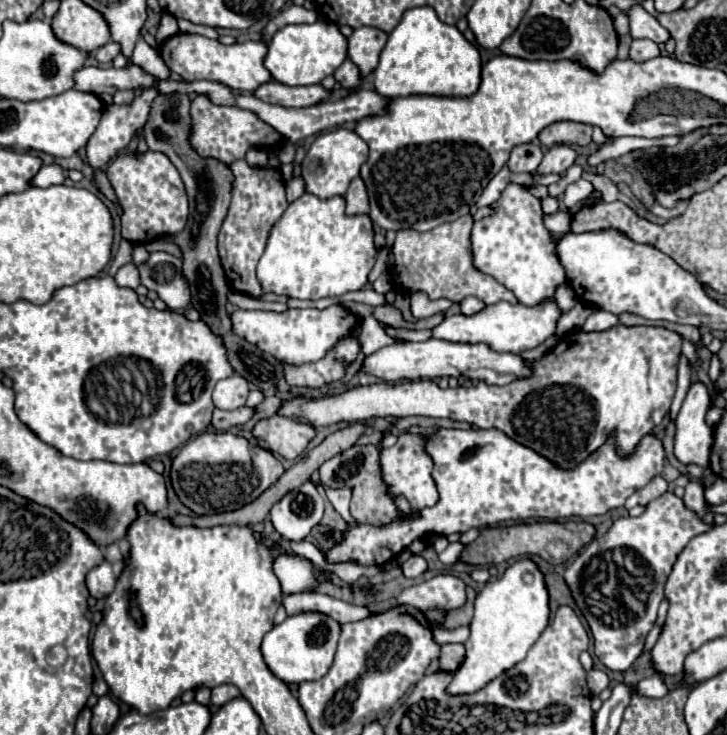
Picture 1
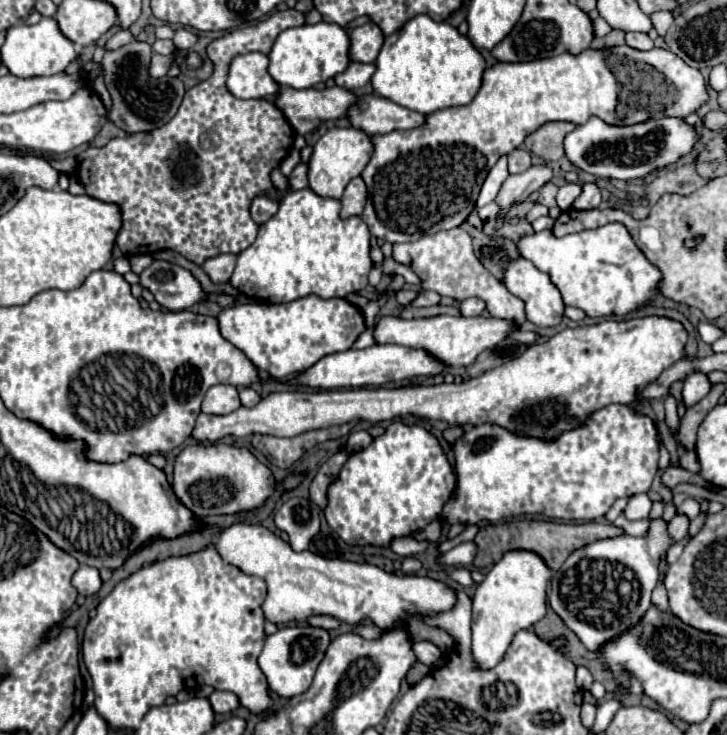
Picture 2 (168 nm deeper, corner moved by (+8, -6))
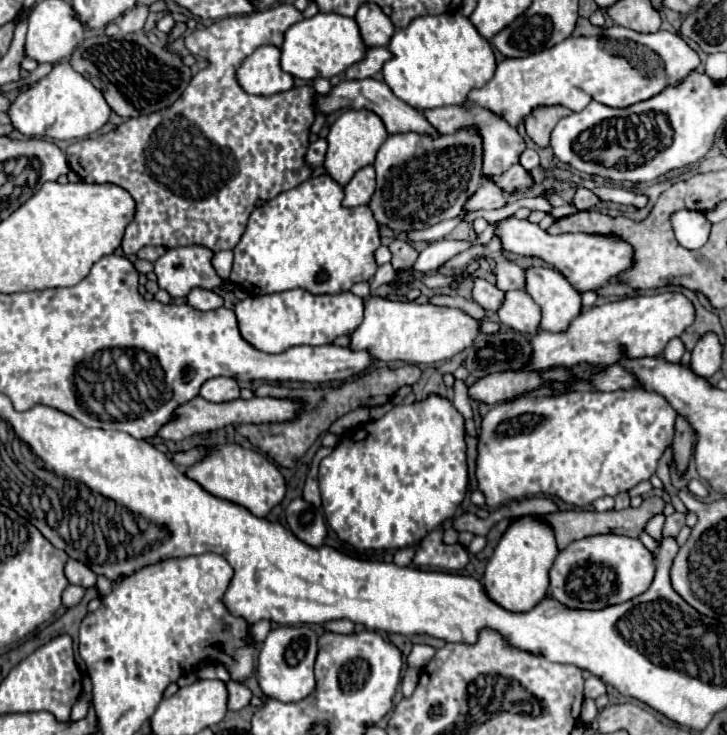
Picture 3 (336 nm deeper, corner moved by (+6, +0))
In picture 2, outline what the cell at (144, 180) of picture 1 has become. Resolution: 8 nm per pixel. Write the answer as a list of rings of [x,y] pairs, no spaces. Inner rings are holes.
[[[295,9],[275,11],[267,21],[261,21],[253,27],[237,29],[207,47],[207,57],[215,63],[215,73],[191,87],[177,115],[163,127],[153,129],[149,133],[133,133],[123,139],[111,139],[105,147],[89,147],[85,149],[77,161],[77,179],[83,183],[89,197],[99,199],[103,203],[115,203],[121,211],[121,231],[117,235],[117,247],[125,257],[139,253],[157,253],[161,249],[177,251],[177,193],[181,193],[181,255],[197,265],[205,259],[217,257],[221,253],[241,253],[257,239],[257,223],[265,223],[279,211],[281,193],[269,181],[271,169],[279,167],[279,163],[287,157],[293,147],[293,129],[277,113],[277,107],[265,99],[237,99],[225,87],[227,65],[235,55],[249,51],[269,53],[275,37],[289,29],[303,25],[303,13]]]

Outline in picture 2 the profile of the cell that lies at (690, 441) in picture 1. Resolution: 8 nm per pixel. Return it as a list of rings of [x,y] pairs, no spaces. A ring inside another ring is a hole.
[[[693,373],[683,381],[683,403],[685,407],[693,407],[695,403],[699,403],[711,389],[711,383],[707,381],[707,377],[703,373]]]

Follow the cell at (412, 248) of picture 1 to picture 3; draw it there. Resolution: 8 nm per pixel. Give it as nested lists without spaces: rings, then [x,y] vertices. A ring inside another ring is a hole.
[[[509,291],[505,293],[505,303],[499,309],[499,319],[503,325],[519,331],[535,335],[539,331],[541,309],[525,291]]]

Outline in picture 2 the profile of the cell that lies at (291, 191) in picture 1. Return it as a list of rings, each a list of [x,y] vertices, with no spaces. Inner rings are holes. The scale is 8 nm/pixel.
[[[299,163],[293,169],[293,173],[289,175],[289,189],[287,189],[287,193],[293,193],[293,191],[299,191],[299,189],[305,189],[307,187],[305,173],[307,173],[307,165],[305,163]]]

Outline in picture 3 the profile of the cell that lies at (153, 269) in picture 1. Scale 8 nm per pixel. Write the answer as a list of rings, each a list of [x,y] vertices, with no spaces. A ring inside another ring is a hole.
[[[203,245],[167,249],[167,253],[155,261],[157,283],[175,299],[183,299],[193,287],[217,289],[223,285],[223,279],[213,269],[211,259],[213,251]]]

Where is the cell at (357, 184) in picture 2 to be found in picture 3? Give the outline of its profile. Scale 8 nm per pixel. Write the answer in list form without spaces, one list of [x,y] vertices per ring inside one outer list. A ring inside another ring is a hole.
[[[367,165],[359,169],[353,179],[345,185],[345,207],[357,207],[357,205],[369,205],[371,195],[375,191],[375,167]]]

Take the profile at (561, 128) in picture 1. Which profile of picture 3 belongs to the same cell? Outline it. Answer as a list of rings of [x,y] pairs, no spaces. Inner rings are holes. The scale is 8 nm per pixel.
[[[551,105],[551,107],[535,107],[531,111],[531,115],[525,117],[525,127],[527,127],[527,135],[539,145],[539,147],[547,147],[549,145],[549,133],[555,127],[555,123],[563,117],[569,115],[571,111],[563,105]]]

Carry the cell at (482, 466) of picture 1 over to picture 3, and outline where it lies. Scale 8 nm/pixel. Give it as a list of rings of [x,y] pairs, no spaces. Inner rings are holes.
[[[639,387],[633,389],[617,389],[611,393],[603,393],[603,391],[569,391],[569,393],[561,393],[561,395],[537,395],[537,397],[517,397],[515,401],[509,403],[497,403],[485,417],[483,417],[483,425],[481,425],[481,435],[479,435],[479,457],[477,457],[477,481],[479,481],[479,491],[485,493],[487,499],[487,507],[499,507],[511,499],[523,499],[527,495],[537,495],[537,493],[545,493],[545,495],[555,495],[567,503],[573,503],[577,507],[587,507],[591,505],[595,499],[611,495],[615,497],[617,493],[629,491],[631,487],[635,487],[641,481],[647,481],[655,469],[657,463],[661,459],[661,455],[665,453],[665,449],[673,443],[673,433],[675,433],[675,419],[677,419],[677,411],[665,403],[665,399],[657,393],[649,393],[643,391]]]

